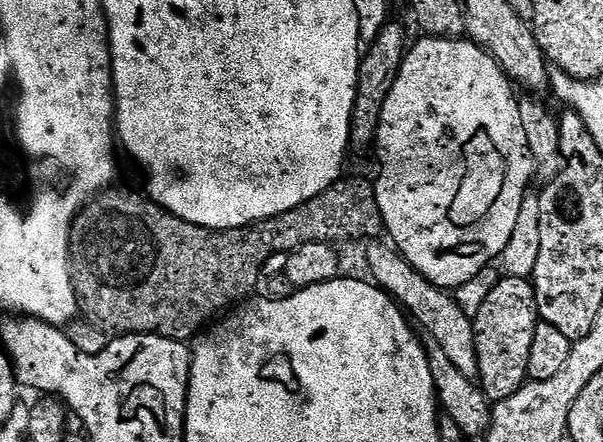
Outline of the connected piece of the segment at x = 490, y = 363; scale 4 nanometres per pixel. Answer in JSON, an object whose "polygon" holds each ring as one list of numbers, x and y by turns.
{"polygon":[[502,275,472,321,475,354,479,354,479,387,491,402,511,398,529,380,527,361,539,323,532,279]]}

